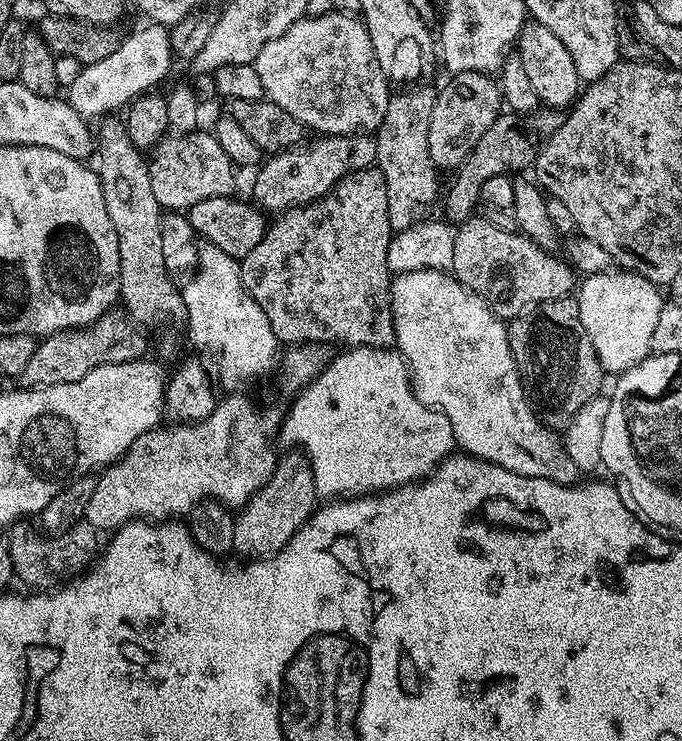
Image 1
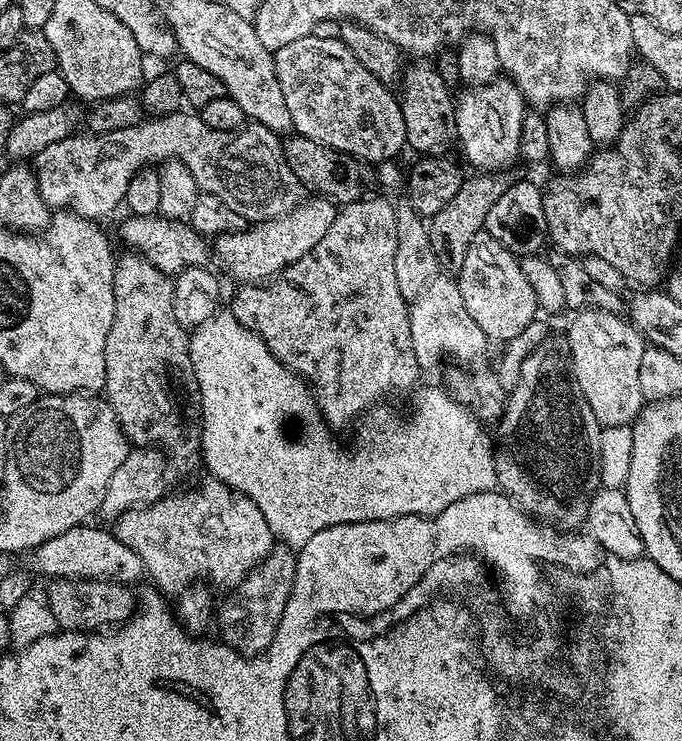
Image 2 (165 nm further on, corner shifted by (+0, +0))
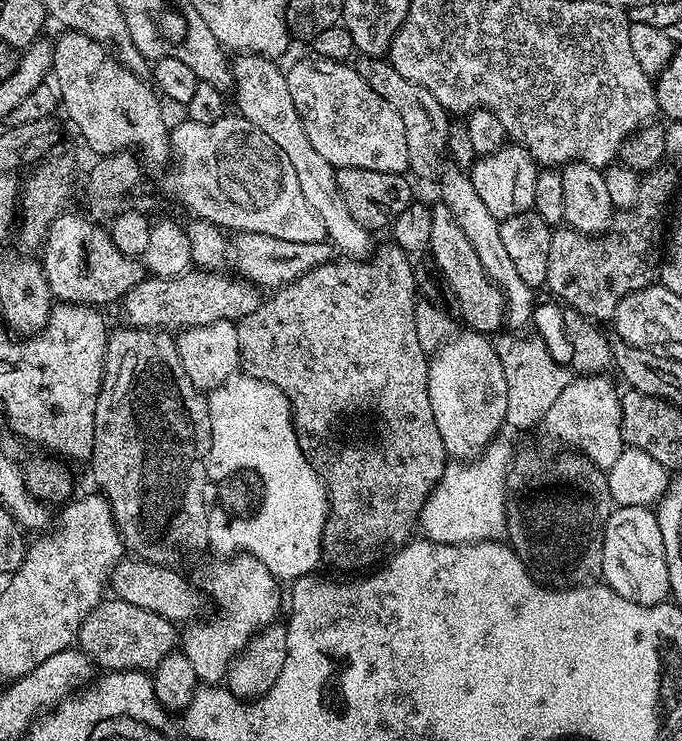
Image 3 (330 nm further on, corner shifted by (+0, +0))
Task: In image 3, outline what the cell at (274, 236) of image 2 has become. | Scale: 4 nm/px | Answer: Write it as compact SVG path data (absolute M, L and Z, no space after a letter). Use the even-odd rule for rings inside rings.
M189 270L181 276L142 279L122 297L125 321L134 328L157 330L183 330L215 320L238 322L261 304L262 292L251 280L224 274L220 270Z

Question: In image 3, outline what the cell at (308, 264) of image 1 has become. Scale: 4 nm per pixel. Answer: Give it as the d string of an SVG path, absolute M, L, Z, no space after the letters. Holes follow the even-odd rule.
M385 242L379 248L380 245L367 258L333 258L326 264L311 268L294 283L275 289L269 295L272 296L269 300L267 297L253 312L246 314L236 324L238 350L247 375L270 382L278 386L282 394L286 394L288 405L292 407L292 421L296 427L298 446L302 446L306 462L310 462L310 466L324 481L324 489L328 491L328 521L324 527L324 541L320 543L320 554L323 563L337 568L340 571L337 573L340 574L356 574L361 570L371 569L379 565L393 550L402 548L408 543L417 527L422 506L428 501L432 487L444 477L444 466L450 458L448 451L444 449L442 434L438 434L434 410L430 410L428 393L430 356L419 345L414 326L414 310L418 295L416 295L417 277L414 275L412 261L409 253L403 252L398 245L391 242Z

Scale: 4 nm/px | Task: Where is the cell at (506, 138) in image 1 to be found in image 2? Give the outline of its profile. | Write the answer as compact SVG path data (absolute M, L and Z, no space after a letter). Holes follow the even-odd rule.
M484 170L479 174L472 174L476 176L468 176L462 182L462 186L458 190L458 194L454 194L454 198L450 198L450 202L446 202L446 206L442 206L442 210L438 210L438 214L434 214L428 221L428 233L430 234L430 246L434 246L434 254L438 258L438 262L440 263L441 269L445 273L448 274L458 274L462 270L462 262L466 262L466 250L470 250L470 242L474 242L474 238L478 235L479 232L485 231L484 223L486 222L486 214L490 211L490 206L497 202L498 198L500 198L505 190L513 183L515 183L518 179L517 173L512 173L512 170Z

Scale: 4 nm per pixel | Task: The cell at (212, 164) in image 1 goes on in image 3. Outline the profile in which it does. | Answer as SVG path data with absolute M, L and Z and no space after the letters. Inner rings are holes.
M237 231L230 240L230 254L232 258L236 258L237 270L235 269L235 271L241 277L251 280L253 284L261 286L263 289L275 290L283 288L286 284L294 283L311 268L328 263L333 259L334 249L331 243L324 240L286 242L286 238L274 238L270 234Z

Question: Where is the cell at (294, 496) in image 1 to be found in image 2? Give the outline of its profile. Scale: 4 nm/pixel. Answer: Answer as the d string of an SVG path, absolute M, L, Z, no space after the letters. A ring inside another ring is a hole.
M287 546L273 547L261 564L255 564L242 578L242 582L227 593L224 601L219 601L214 612L214 620L220 624L219 639L229 644L242 656L259 656L274 642L278 622L282 622L282 610L290 598L294 586L297 553Z

